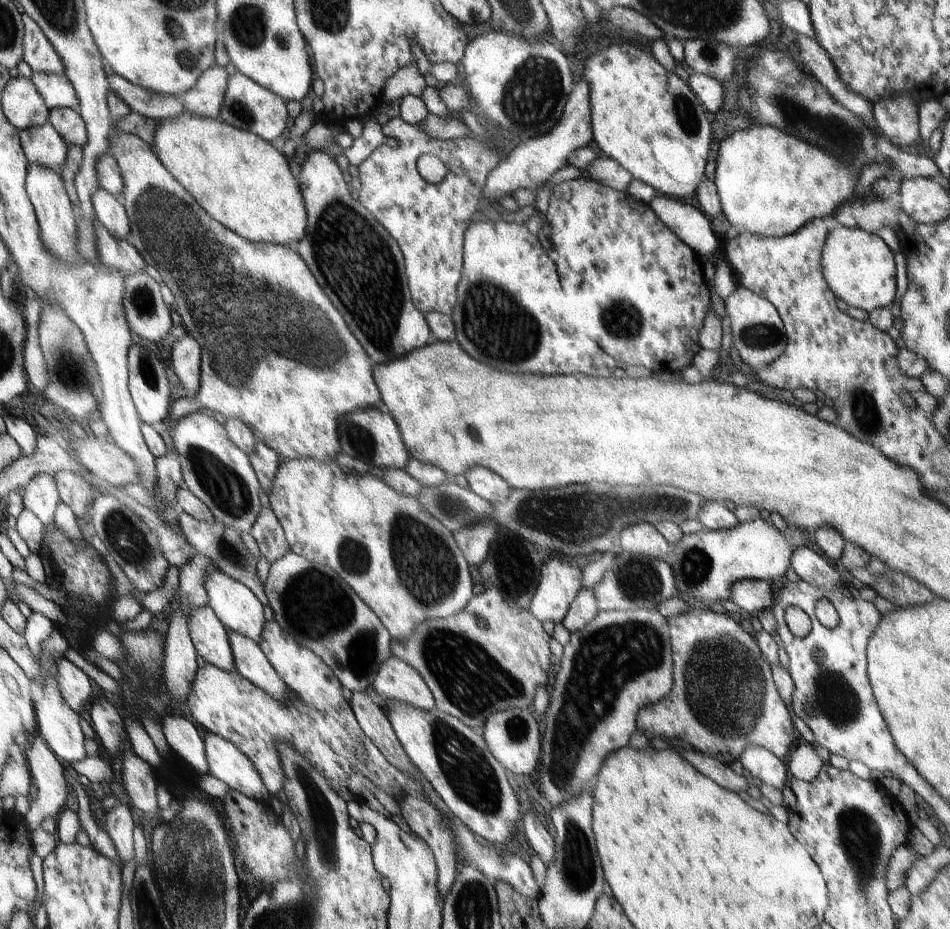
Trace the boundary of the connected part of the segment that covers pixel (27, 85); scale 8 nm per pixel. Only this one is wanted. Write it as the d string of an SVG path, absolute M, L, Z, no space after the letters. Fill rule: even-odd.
M11 78L1 96L2 112L19 131L44 126L49 108L30 78Z

